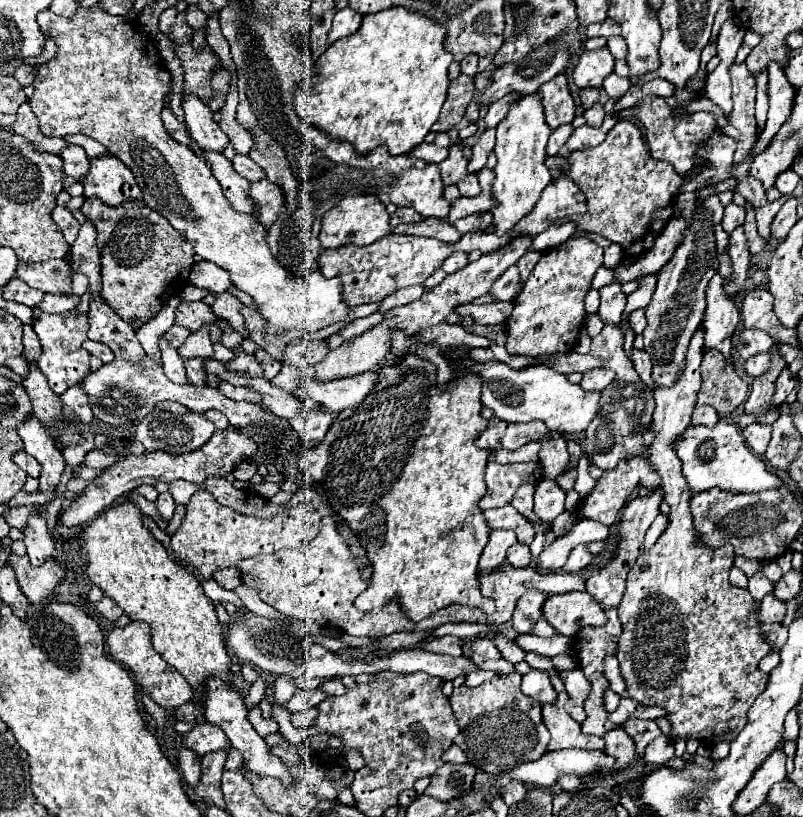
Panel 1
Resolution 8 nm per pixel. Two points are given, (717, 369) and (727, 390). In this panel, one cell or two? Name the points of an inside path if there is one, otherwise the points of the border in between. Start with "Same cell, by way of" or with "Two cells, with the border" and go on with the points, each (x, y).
Same cell, by way of (720, 380)

